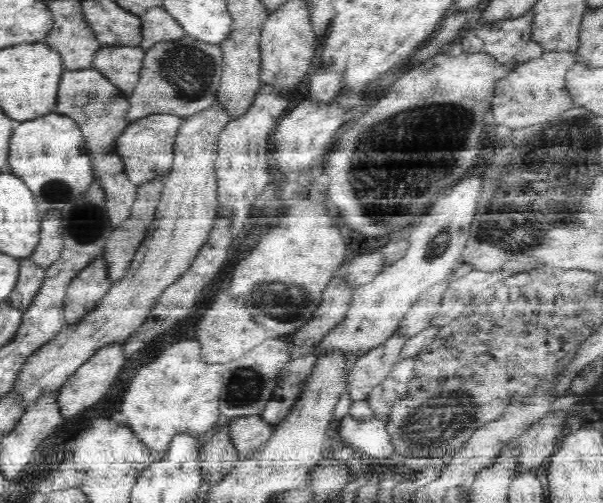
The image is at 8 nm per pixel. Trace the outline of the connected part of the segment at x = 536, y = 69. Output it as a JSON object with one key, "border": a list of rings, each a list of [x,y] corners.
{"border":[[[544,52],[543,56],[515,67],[495,86],[489,127],[507,126],[511,130],[545,124],[555,116],[574,108],[564,90],[565,72],[573,64],[573,56],[565,52]]]}

